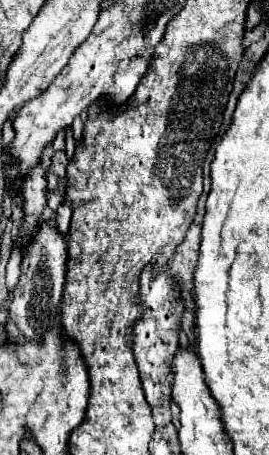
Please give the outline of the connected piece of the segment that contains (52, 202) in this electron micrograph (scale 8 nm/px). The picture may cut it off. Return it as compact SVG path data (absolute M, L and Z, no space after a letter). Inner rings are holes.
M60 187L58 191L56 191L56 189L54 189L54 191L48 191L48 207L50 207L52 211L56 211L58 205L62 205L64 197L66 197L66 189L64 189L64 187Z

